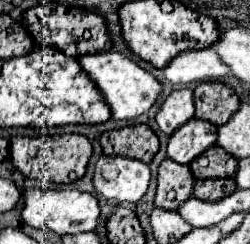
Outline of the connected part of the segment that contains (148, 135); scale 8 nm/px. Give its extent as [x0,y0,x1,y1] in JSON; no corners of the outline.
[101,124,159,164]

